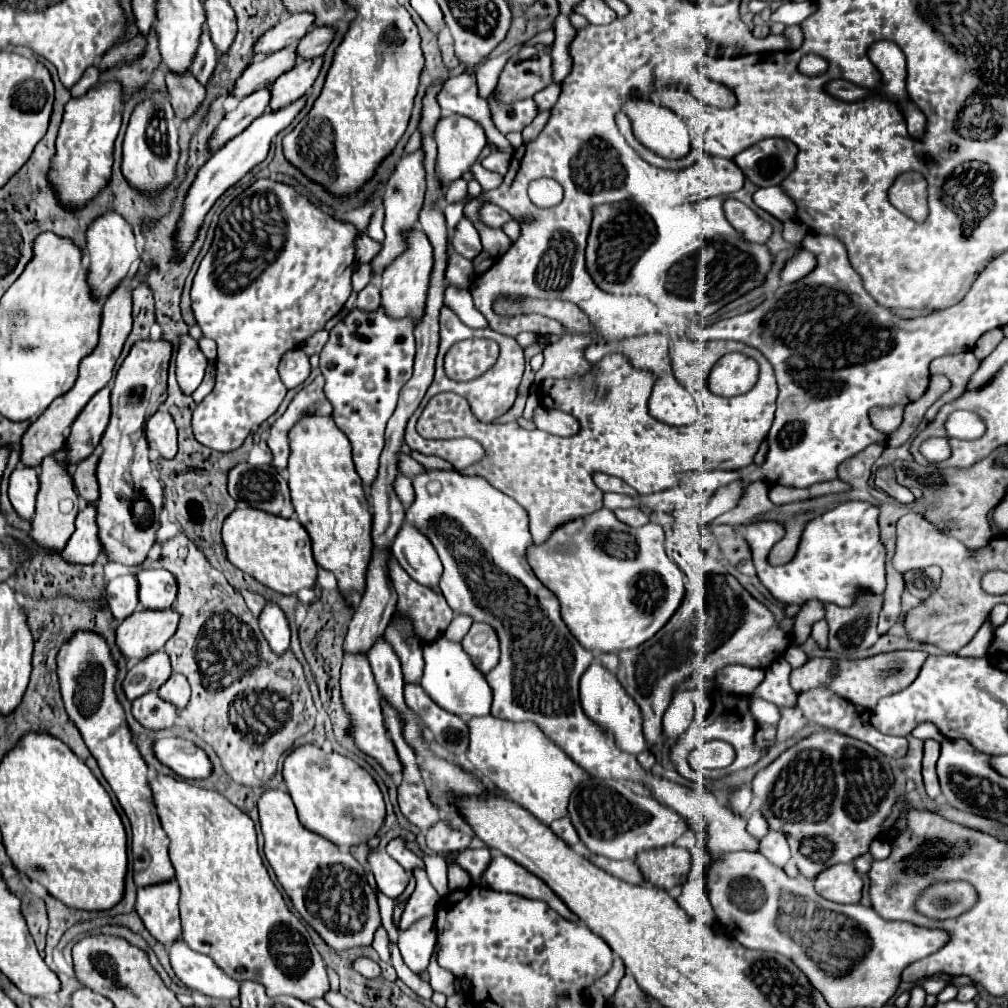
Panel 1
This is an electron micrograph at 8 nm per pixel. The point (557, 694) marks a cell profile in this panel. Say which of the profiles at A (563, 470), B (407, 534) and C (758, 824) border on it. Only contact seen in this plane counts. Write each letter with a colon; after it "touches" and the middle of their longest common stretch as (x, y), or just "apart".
A: touches (507, 495)
B: touches (433, 547)
C: touches (747, 830)

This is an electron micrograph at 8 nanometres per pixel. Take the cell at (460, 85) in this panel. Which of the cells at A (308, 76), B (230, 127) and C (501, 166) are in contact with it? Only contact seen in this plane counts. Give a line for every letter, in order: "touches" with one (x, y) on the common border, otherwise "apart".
A: apart
B: apart
C: touches (504, 151)

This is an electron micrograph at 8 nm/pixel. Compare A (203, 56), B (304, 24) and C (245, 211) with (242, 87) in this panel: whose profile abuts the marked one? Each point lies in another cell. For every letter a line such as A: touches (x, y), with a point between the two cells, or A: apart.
A: apart
B: touches (275, 51)
C: apart

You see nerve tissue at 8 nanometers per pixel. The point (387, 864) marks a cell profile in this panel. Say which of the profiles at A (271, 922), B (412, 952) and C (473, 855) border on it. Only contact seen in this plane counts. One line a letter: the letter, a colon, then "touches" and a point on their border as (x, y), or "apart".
A: apart
B: apart
C: apart

